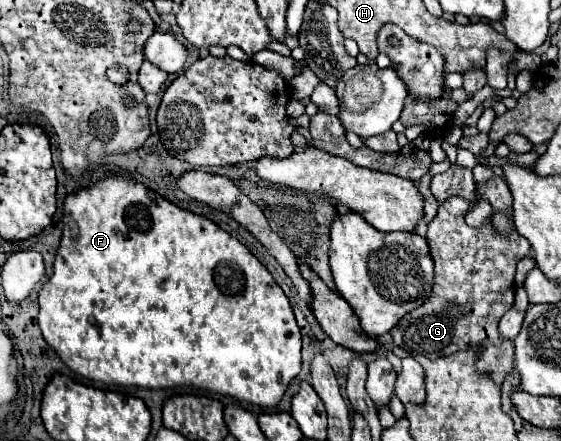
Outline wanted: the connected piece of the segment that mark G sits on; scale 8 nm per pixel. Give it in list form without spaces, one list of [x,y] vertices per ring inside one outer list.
[[[491,176],[487,182],[477,184],[475,194],[475,202],[467,202],[465,198],[447,198],[447,202],[439,206],[435,218],[427,224],[425,238],[435,262],[435,286],[423,306],[411,310],[411,314],[399,320],[399,326],[391,330],[391,336],[395,346],[407,350],[409,354],[411,350],[413,354],[423,354],[429,360],[483,346],[477,368],[501,378],[513,370],[515,344],[513,340],[503,338],[497,326],[501,316],[513,308],[515,266],[529,254],[531,246],[515,230],[509,234],[495,232],[491,218],[487,218],[481,228],[471,228],[465,222],[467,212],[473,210],[481,198],[491,204],[493,214],[511,212],[513,198],[501,176]]]

